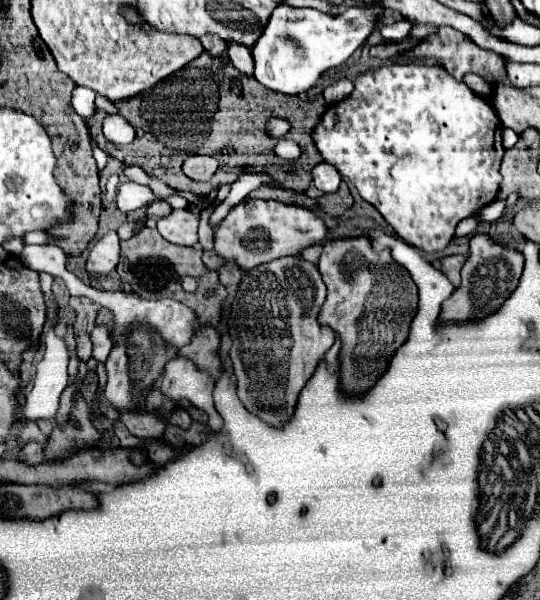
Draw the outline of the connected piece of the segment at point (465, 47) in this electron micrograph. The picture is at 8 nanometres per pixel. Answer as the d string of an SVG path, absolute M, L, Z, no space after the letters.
M439 26L437 32L429 34L425 40L421 40L415 48L405 50L401 54L403 58L433 58L437 64L441 64L453 78L463 80L465 74L479 74L481 78L487 80L487 84L491 86L491 90L495 88L497 82L507 78L507 70L505 70L505 60L503 56L491 52L491 50L483 50L479 48L475 42L471 42L469 36L465 36L463 32L451 28L451 26Z

